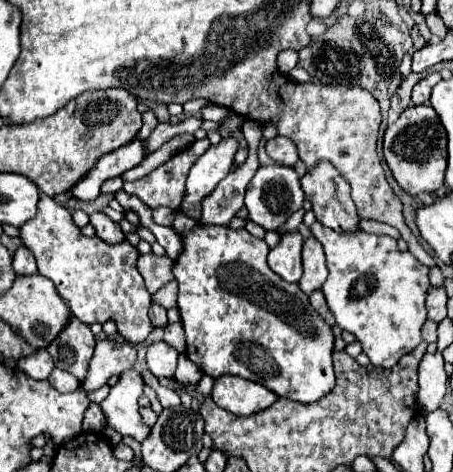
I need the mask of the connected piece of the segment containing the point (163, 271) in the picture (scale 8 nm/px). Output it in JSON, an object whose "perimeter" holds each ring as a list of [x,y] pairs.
{"perimeter":[[[154,253],[138,257],[138,271],[142,273],[142,277],[146,281],[146,289],[150,293],[156,293],[162,285],[166,285],[168,281],[174,279],[172,265],[174,265],[174,261],[170,257],[158,257]]]}

